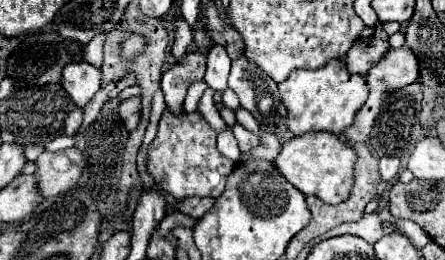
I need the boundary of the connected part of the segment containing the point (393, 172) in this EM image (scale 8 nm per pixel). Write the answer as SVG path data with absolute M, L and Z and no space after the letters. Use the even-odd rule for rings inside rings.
M382 157L380 159L380 169L378 169L380 181L390 183L398 175L398 171L400 171L400 159L396 159L396 157Z

